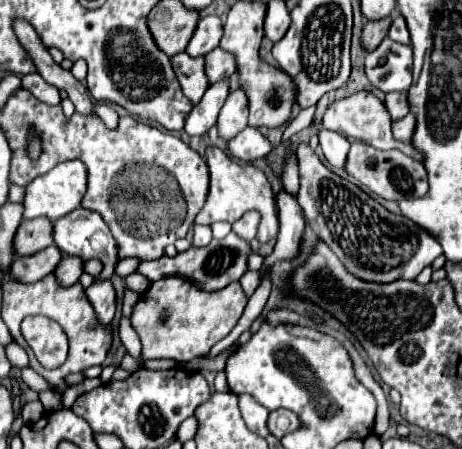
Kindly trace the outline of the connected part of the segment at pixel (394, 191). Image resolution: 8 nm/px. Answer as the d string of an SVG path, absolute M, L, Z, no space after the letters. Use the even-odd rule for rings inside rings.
M353 143L347 159L345 171L353 175L357 181L361 181L365 187L369 187L375 195L389 199L389 201L401 201L401 199L415 199L423 197L427 193L427 171L423 163L403 155L401 151L379 151L371 145Z

